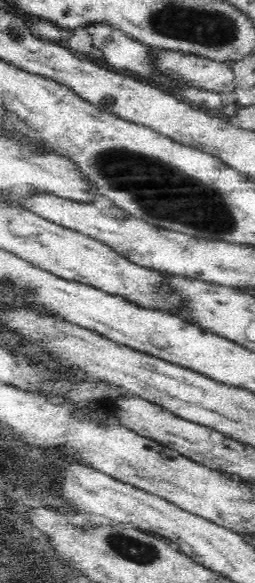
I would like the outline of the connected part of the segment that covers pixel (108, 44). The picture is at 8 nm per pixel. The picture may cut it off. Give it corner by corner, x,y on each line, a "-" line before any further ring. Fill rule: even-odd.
92,23
86,25
85,29
88,35
92,36
92,41
98,50
104,52
110,65
116,68
126,68
140,76
152,78
156,82
171,84
171,80
159,76
151,66
150,46
133,39
110,23

